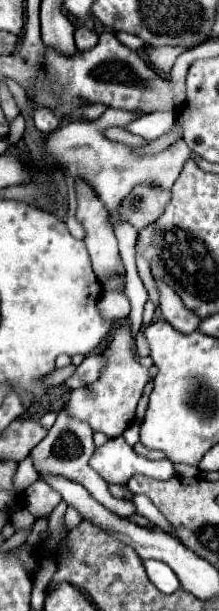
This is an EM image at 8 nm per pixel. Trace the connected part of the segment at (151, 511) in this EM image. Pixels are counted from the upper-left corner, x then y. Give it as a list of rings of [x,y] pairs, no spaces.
[[[136,494],[133,496],[132,502],[135,504],[137,514],[146,517],[161,529],[165,530],[167,534],[171,534],[171,536],[173,536],[173,532],[175,532],[175,530],[173,530],[173,526],[169,524],[167,519],[161,514],[161,512],[159,512],[147,496]]]

